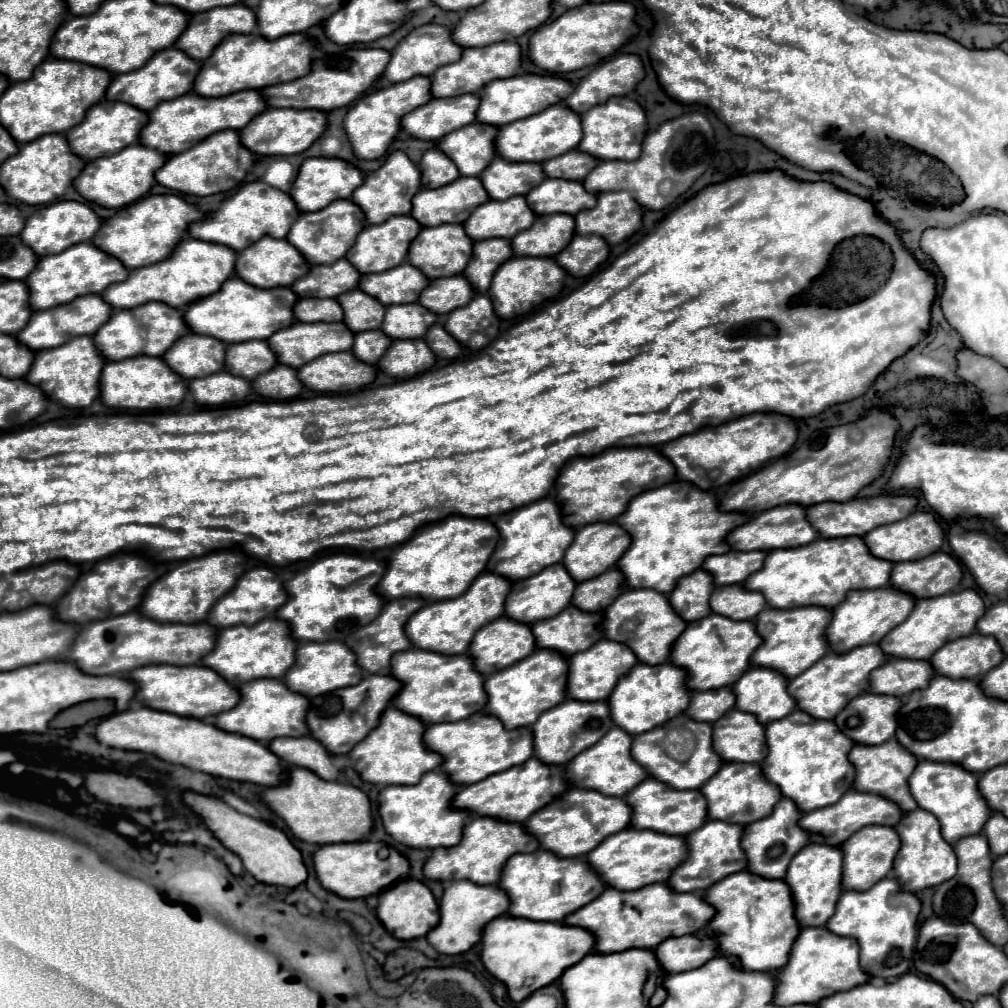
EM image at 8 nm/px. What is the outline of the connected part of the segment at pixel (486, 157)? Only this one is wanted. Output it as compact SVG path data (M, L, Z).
M470 123L440 139L438 149L458 167L460 175L478 177L496 157L498 127Z

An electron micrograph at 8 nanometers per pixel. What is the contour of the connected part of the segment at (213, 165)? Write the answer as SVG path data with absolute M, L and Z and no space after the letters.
M226 129L226 131L210 135L208 139L200 141L188 151L170 155L168 161L156 171L156 179L160 185L168 189L204 197L204 195L214 195L220 191L234 189L246 177L254 161L256 161L254 153L248 153L248 149L240 145L240 137L236 137L236 131Z

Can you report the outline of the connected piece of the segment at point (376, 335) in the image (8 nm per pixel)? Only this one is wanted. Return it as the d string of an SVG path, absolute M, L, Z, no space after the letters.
M376 329L376 331L362 331L362 333L356 333L354 337L354 347L352 347L352 353L368 363L368 365L376 365L380 361L380 357L388 351L388 345L392 345L392 339Z

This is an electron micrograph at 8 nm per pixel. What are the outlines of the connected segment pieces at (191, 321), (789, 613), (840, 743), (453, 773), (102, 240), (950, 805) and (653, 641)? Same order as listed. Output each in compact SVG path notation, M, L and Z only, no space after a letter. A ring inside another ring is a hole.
M230 277L218 293L194 301L186 309L184 319L192 333L216 337L224 341L226 345L240 343L240 341L252 341L252 339L268 339L276 331L286 329L292 323L296 323L296 317L294 317L296 301L298 297L296 293L292 293L290 287L256 289L254 285L240 281L240 277Z
M804 607L804 609L764 609L756 617L756 629L762 635L762 645L752 655L752 665L776 669L788 679L796 673L804 673L808 665L814 665L824 657L828 645L824 645L824 621L828 621L828 609Z
M802 709L792 711L788 717L766 725L768 757L760 763L762 773L768 781L780 787L784 797L790 797L800 811L812 811L834 805L846 791L852 789L852 777L856 769L848 761L848 749L854 741L844 737L836 729L834 721L820 721L808 717Z
M476 713L462 721L428 725L424 743L428 749L444 757L442 771L446 771L456 785L472 785L484 777L490 777L492 773L502 773L504 769L522 765L528 761L528 757L534 755L530 727L506 729L504 723L490 713Z
M148 195L106 219L92 243L118 257L128 269L154 265L156 261L164 261L164 257L176 249L176 245L188 235L188 225L192 225L192 221L200 221L200 217L204 217L204 213L178 195Z
M920 761L908 781L916 803L938 817L942 825L942 837L952 845L966 835L978 835L980 825L984 825L984 821L988 821L988 813L992 813L992 809L984 805L984 797L976 793L976 781L978 777L966 769L960 769L960 765L938 761Z
M628 589L604 611L604 635L612 641L628 645L646 665L662 665L670 659L672 641L684 633L684 621L672 613L668 597L652 589Z

